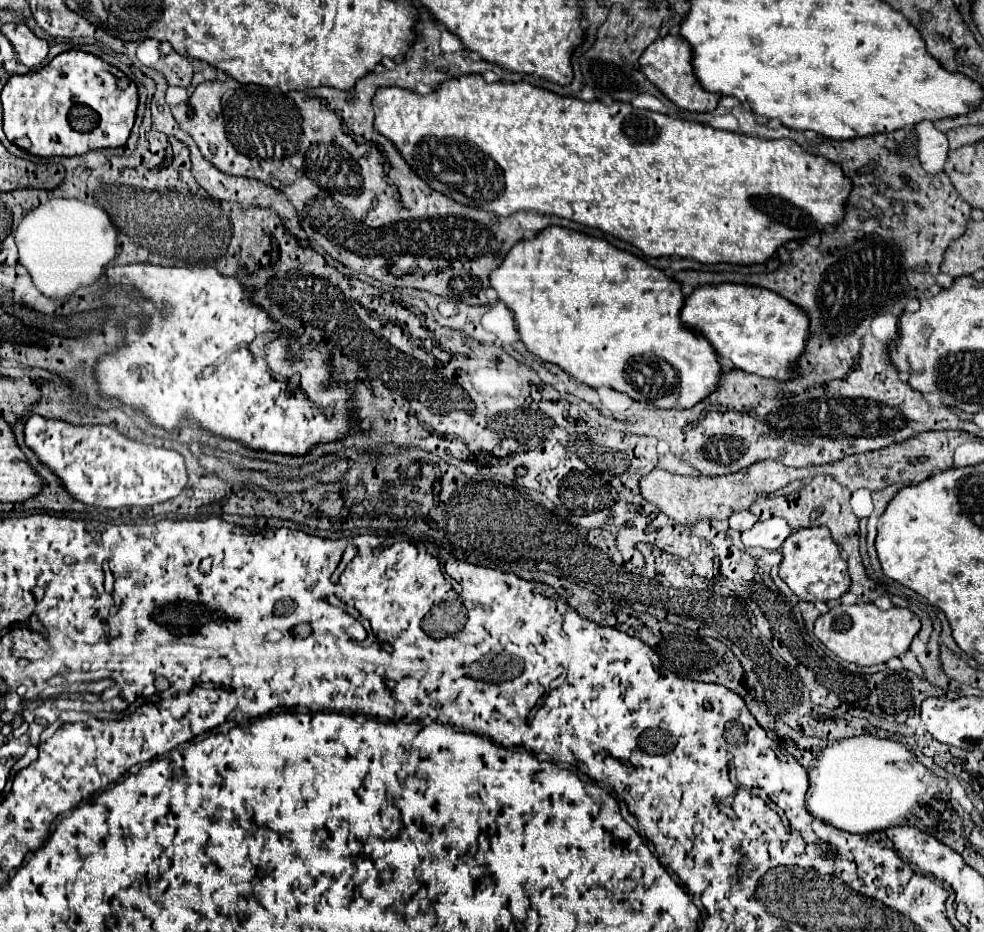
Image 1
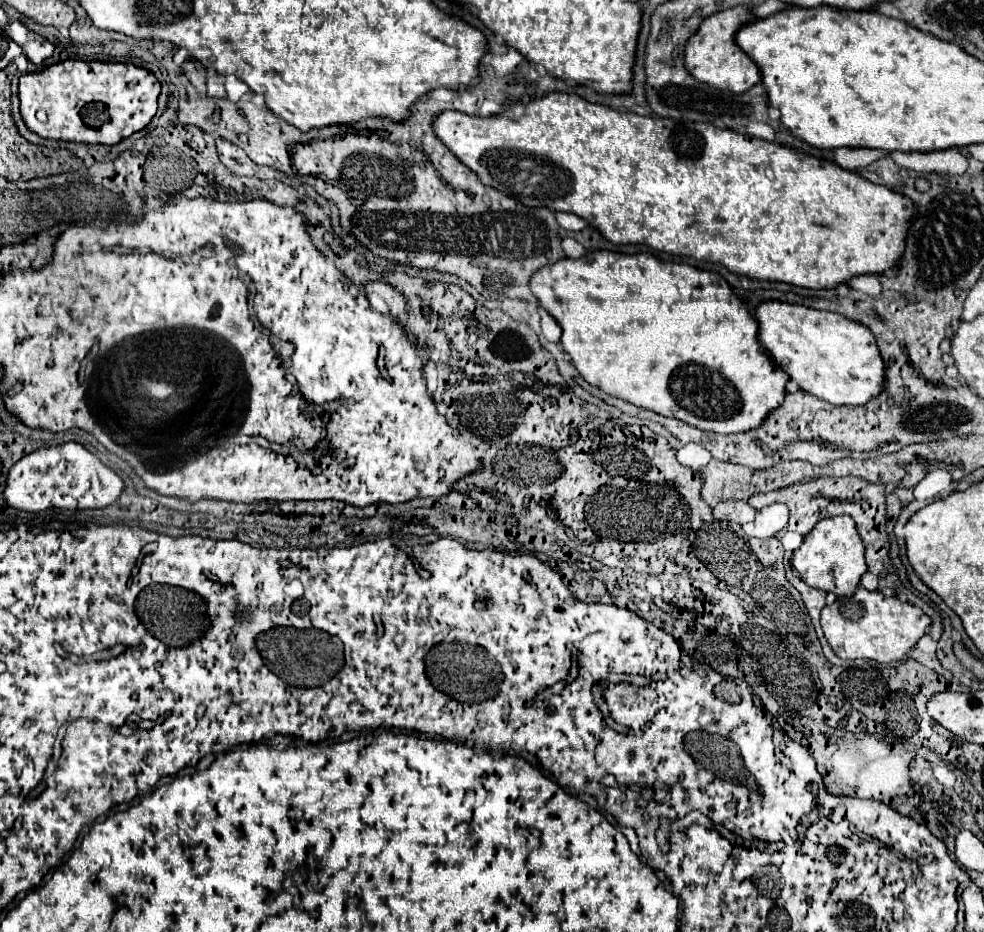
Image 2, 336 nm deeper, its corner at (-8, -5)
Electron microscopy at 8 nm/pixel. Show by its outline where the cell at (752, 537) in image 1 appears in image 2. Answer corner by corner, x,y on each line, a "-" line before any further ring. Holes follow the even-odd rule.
784,504
766,506
764,510
756,512
756,518
744,524
744,532
754,538
772,538
788,524
788,508

